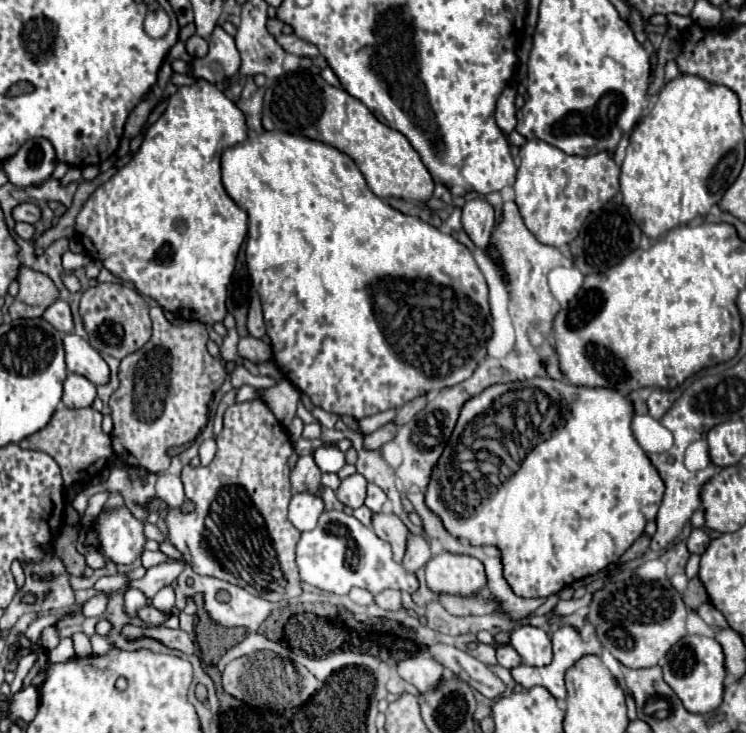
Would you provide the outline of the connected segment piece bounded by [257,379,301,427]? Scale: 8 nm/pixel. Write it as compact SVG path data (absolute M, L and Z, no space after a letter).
M281 379L279 383L275 383L269 389L257 391L259 397L269 405L269 409L273 411L273 415L287 427L293 417L295 417L295 409L297 403L301 399L301 393L297 391L297 387L293 387L293 383L289 383L287 379Z

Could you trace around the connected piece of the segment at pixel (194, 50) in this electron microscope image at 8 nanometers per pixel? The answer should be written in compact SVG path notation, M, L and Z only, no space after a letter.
M193 35L185 45L187 45L187 53L193 57L203 57L207 53L207 41L201 39L199 35Z

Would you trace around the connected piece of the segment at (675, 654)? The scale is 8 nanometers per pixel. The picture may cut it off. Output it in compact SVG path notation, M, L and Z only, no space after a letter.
M685 635L677 641L667 657L663 667L665 683L677 693L685 709L691 713L709 713L715 711L723 701L723 679L725 679L725 655L721 645L703 635Z

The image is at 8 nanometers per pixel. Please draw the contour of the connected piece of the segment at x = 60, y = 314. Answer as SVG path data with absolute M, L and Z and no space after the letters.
M57 299L53 305L49 305L43 313L43 319L49 321L53 327L57 327L57 331L65 331L69 333L73 329L73 319L71 319L71 311L69 305L61 299Z

